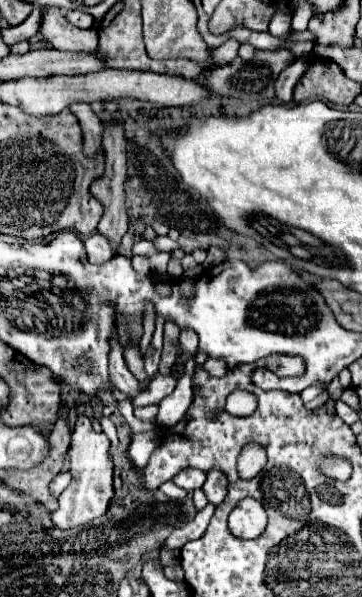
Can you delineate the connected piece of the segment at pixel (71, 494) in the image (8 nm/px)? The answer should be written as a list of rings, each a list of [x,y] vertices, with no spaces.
[[[85,414],[77,416],[75,430],[73,430],[73,436],[71,436],[71,448],[69,448],[73,480],[61,492],[61,496],[57,500],[59,506],[51,516],[53,526],[57,530],[69,530],[69,528],[83,526],[83,524],[99,518],[101,514],[105,514],[105,510],[109,506],[109,500],[113,498],[113,464],[107,456],[107,450],[109,450],[107,436],[97,434],[93,430],[89,416],[85,416]]]

